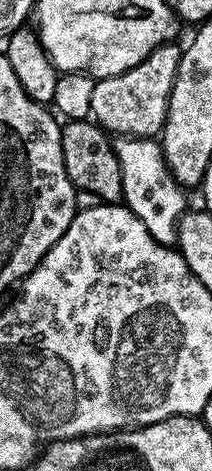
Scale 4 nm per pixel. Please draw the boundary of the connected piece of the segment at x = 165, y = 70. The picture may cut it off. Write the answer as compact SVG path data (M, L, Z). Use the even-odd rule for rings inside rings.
M176 43L159 45L146 59L142 59L142 63L130 67L130 71L99 78L94 87L91 112L96 124L112 135L155 138L164 127L181 52L181 46Z

